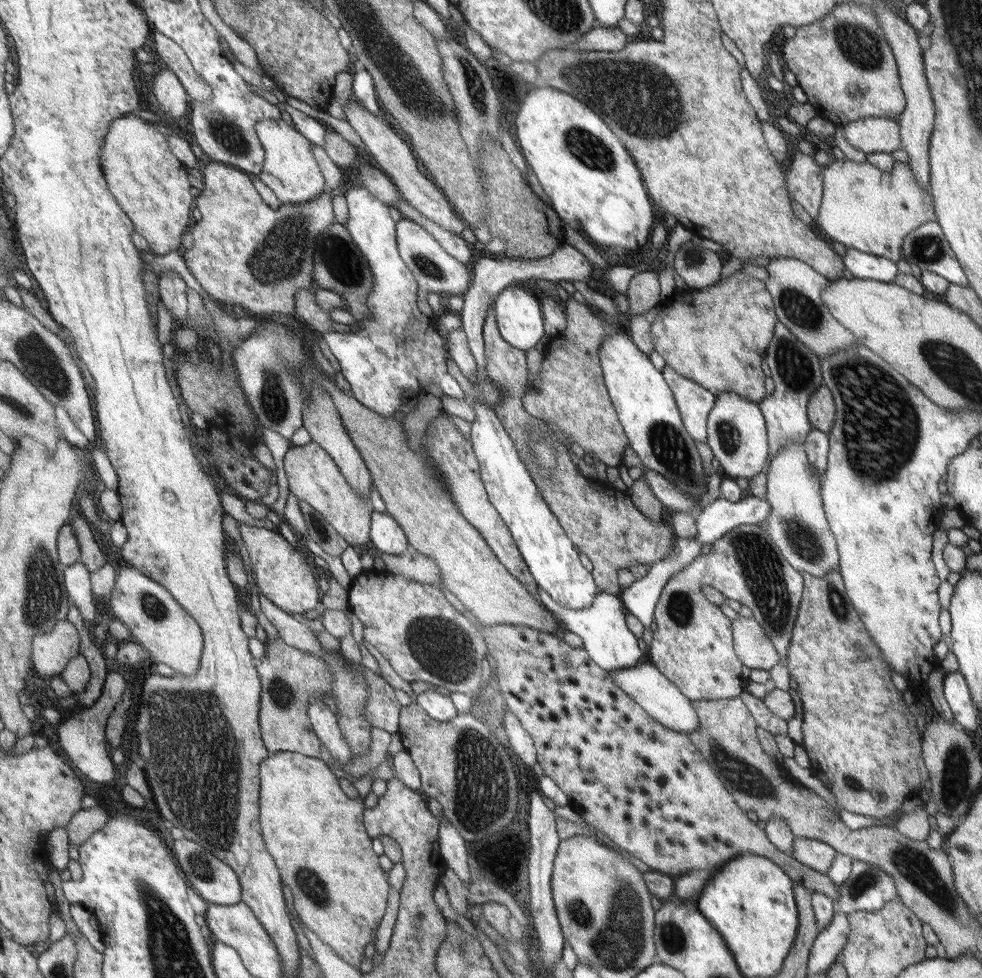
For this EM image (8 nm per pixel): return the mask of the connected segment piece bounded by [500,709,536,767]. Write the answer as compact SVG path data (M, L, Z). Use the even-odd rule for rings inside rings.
M509 709L505 710L500 727L503 727L503 730L506 732L507 743L509 750L513 752L513 757L521 760L524 765L529 767L535 764L536 750L531 737Z

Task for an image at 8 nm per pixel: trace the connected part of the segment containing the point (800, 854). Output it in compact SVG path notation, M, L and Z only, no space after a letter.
M793 838L793 858L815 872L825 875L837 853L819 840Z

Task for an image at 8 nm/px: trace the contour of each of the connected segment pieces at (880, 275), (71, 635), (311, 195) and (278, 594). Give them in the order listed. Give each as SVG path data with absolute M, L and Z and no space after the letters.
M846 248L843 264L851 272L853 279L871 279L879 283L893 283L899 273L895 263L887 257L873 256L871 253L859 252L854 248Z
M64 620L53 632L38 634L34 638L34 670L44 678L61 675L71 659L81 654L79 630Z
M282 119L257 122L254 131L265 150L261 172L256 176L274 191L283 205L294 205L314 199L323 188L323 176L312 152L312 144L293 125Z
M237 523L243 546L249 555L251 571L255 575L259 594L266 596L275 606L289 614L303 614L319 604L319 591L313 572L301 554L271 529Z

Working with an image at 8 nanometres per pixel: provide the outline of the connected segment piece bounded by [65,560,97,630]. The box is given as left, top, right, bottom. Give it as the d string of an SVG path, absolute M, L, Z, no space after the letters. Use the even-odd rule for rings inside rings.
M80 560L77 564L66 568L65 576L73 604L81 612L83 620L89 623L89 630L91 630L90 622L93 622L95 616L97 616L97 606L95 606L97 599L93 599L92 573L87 570L87 566Z

